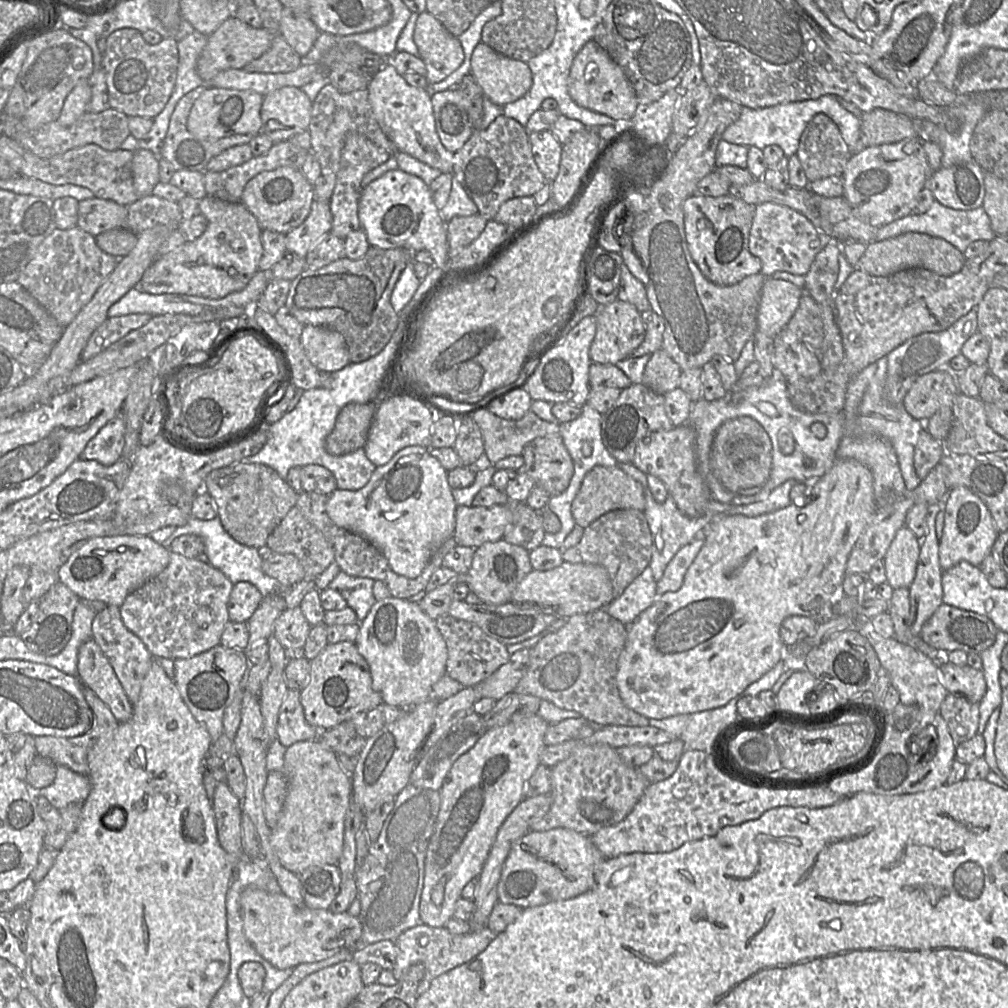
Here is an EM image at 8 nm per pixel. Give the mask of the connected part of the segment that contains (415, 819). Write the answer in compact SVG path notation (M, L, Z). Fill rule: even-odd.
M409 783L396 796L394 807L385 819L377 840L369 846L368 854L362 864L357 866L354 879L357 886L357 898L361 902L358 918L362 925L361 941L364 945L382 940L395 941L405 930L423 924L419 906L425 877L425 859L429 841L435 830L440 805L440 790L419 788Z

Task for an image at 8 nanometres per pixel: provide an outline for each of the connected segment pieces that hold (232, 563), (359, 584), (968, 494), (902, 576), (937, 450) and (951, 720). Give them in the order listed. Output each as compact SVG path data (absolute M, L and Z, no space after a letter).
M191 517L189 518L187 524L184 526L176 527L172 535L166 539L162 545L166 548L169 548L171 542L175 538L184 534L194 534L203 540L205 546L205 554L201 559L205 561L208 560L208 563L223 572L233 584L236 584L238 582L250 582L260 591L263 597L273 592L282 593L284 597L284 591L288 588L280 587L280 583L276 579L268 576L263 572L263 559L258 553L258 548L245 546L233 539L224 529L218 517L207 521Z
M340 570L327 588L339 592L343 590L349 591L349 596L346 599L347 607L355 611L357 621L361 623L376 602L373 596L374 581L367 577L350 576Z
M963 486L949 490L944 507L944 527L939 541L939 561L943 571L962 561L979 567L991 554L998 535L989 509L977 495Z
M902 527L896 534L883 563L888 584L895 589L909 589L919 560L921 540L907 527Z
M924 428L918 436L914 451L914 468L921 481L940 463L944 453L943 443Z
M948 694L939 713L945 720L956 746L977 734L979 725L979 704L964 695Z

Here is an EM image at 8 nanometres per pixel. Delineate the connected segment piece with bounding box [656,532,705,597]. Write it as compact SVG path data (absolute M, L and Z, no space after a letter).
M705 535L682 547L667 565L662 578L657 582L657 597L666 592L678 591L685 574L705 543Z

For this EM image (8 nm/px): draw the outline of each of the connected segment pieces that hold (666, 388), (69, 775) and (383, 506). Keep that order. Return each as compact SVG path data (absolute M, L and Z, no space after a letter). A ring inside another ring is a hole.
M661 348L651 354L645 366L642 384L665 395L679 387L681 373L680 365Z
M57 766L52 784L42 789L33 789L36 797L45 797L49 803L62 809L70 803L83 803L91 790L87 775L81 775L65 766Z
M408 446L398 451L387 464L376 467L363 488L356 491L337 488L328 495L326 513L338 527L357 534L376 546L395 573L407 578L417 578L440 546L453 537L457 504L447 473L427 448Z

